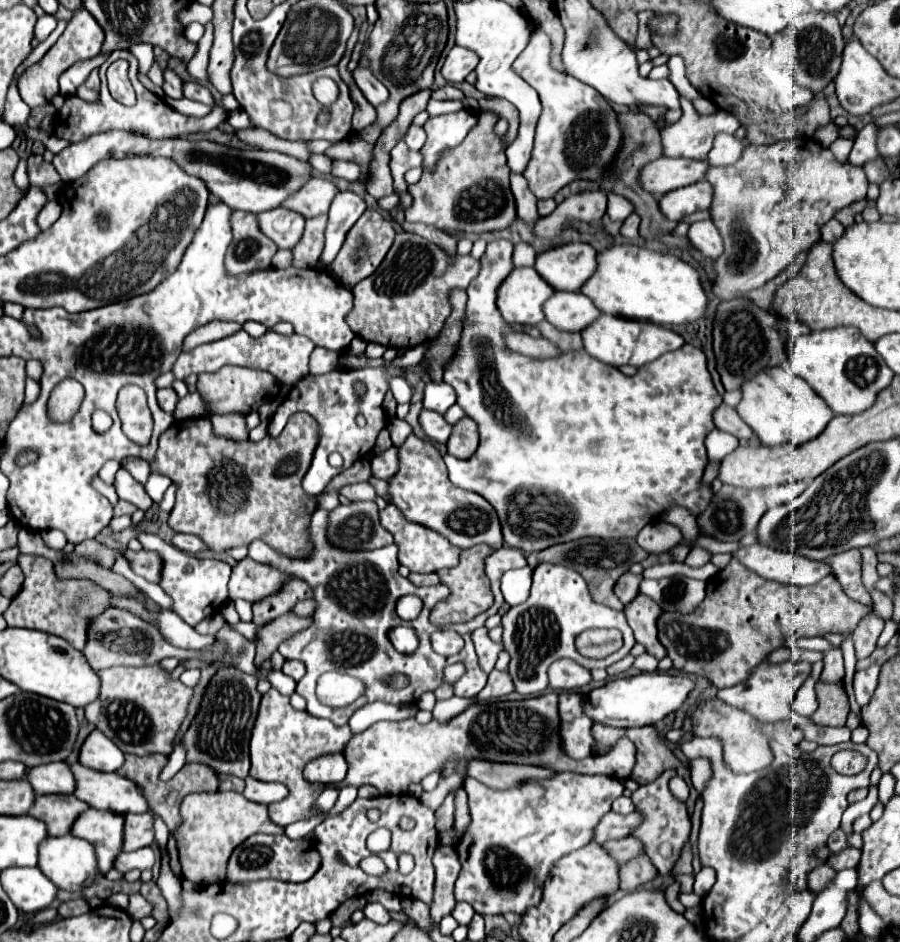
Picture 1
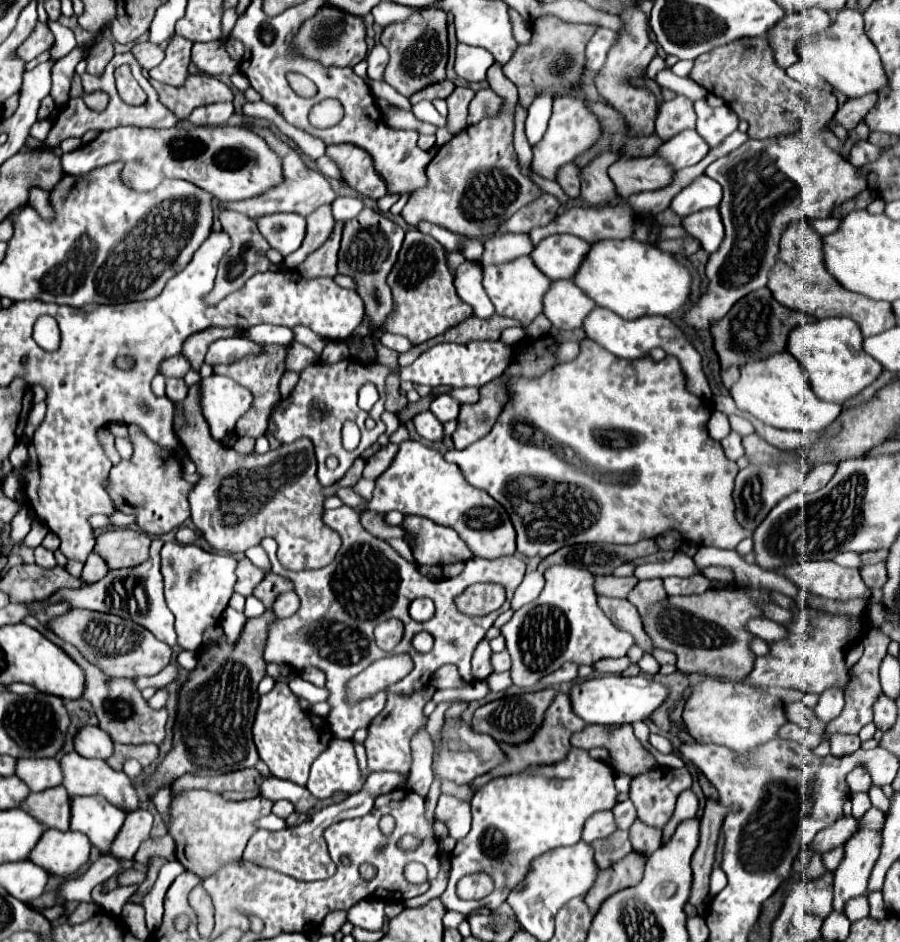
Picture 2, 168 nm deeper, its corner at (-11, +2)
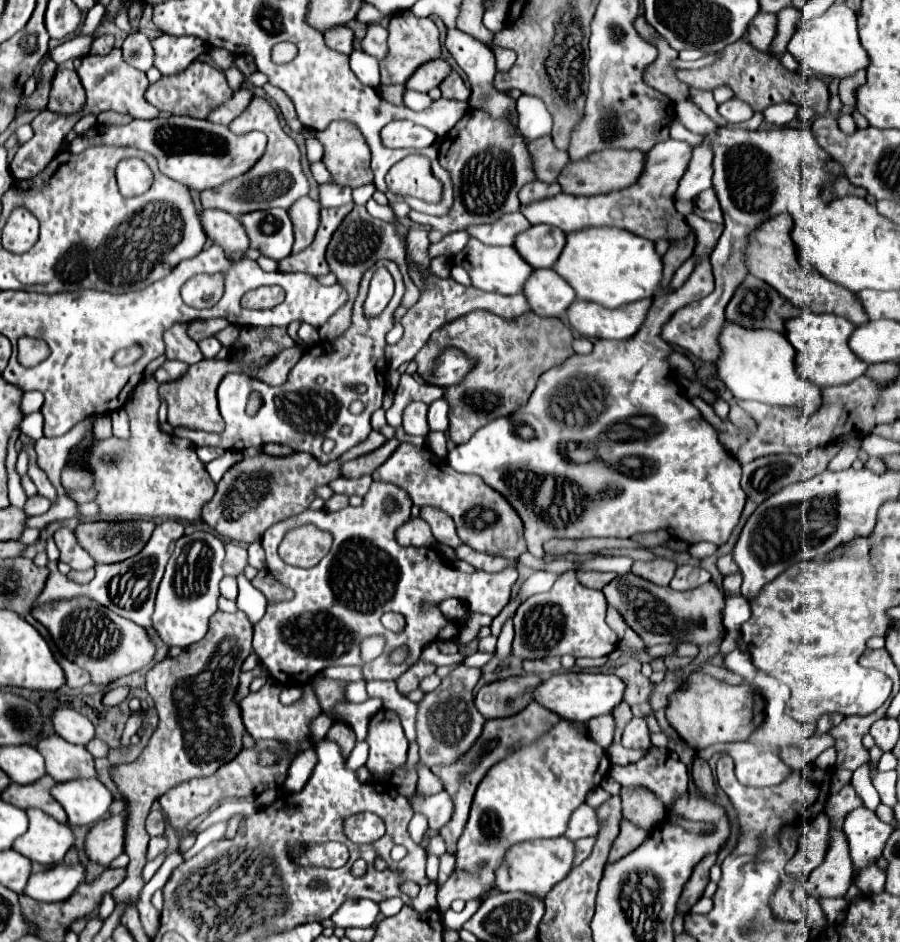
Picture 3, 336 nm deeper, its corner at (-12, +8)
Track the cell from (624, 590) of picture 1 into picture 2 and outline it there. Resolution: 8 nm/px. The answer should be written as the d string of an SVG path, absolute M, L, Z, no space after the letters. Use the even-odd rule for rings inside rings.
M595 576L593 588L597 592L597 596L609 596L609 598L625 598L627 592L637 584L639 580L635 576L625 576L625 578L617 578L617 576Z

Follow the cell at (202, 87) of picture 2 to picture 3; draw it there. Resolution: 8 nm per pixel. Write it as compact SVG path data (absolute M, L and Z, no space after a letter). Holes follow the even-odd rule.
M192 62L182 74L162 76L156 84L150 84L146 90L146 100L156 106L160 112L178 114L178 116L192 116L192 118L206 118L206 114L232 98L232 90L228 88L224 72L206 64L206 62Z

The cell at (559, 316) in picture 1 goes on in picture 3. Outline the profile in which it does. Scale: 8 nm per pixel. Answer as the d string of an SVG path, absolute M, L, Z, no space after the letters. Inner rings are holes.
M534 270L530 282L526 282L524 296L532 312L544 318L562 318L576 300L576 292L570 290L570 284L556 270Z

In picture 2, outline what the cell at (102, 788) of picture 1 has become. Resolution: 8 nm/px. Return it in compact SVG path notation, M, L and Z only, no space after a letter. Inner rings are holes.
M65 752L59 760L61 764L61 772L63 772L63 788L71 794L71 796L91 796L91 794L101 794L105 796L111 804L115 804L117 808L131 812L135 808L139 808L139 798L137 792L133 790L129 778L125 776L125 772L115 772L113 768L109 768L103 760L89 760L79 756L77 752Z

